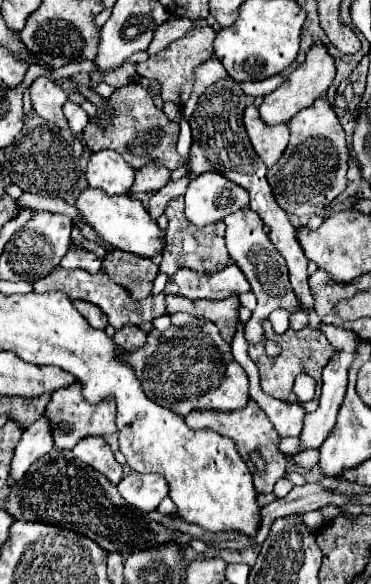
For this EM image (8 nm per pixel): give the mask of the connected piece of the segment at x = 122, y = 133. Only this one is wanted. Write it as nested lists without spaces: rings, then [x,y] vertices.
[[[78,84],[78,90],[82,96],[86,96],[90,102],[94,102],[96,106],[102,108],[114,108],[114,120],[112,120],[112,128],[106,130],[106,134],[102,130],[98,130],[98,118],[92,118],[90,124],[84,128],[84,140],[86,146],[92,152],[100,152],[100,150],[116,150],[118,154],[122,154],[122,158],[134,168],[142,168],[144,164],[148,164],[150,160],[158,160],[160,164],[164,164],[168,170],[176,170],[178,166],[184,164],[184,160],[178,156],[176,152],[176,138],[178,138],[178,124],[170,122],[166,118],[166,114],[162,110],[156,108],[150,92],[146,86],[140,84],[132,84],[132,86],[122,86],[118,88],[110,100],[102,100],[96,92],[92,92],[88,86]]]

